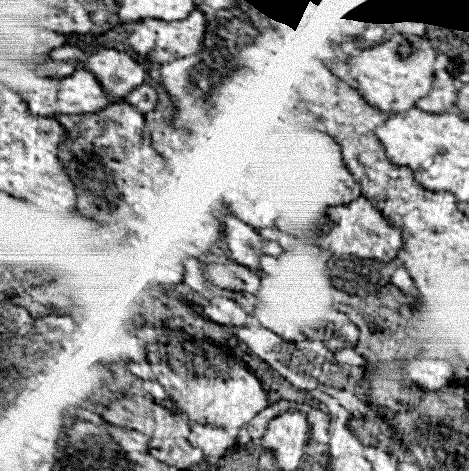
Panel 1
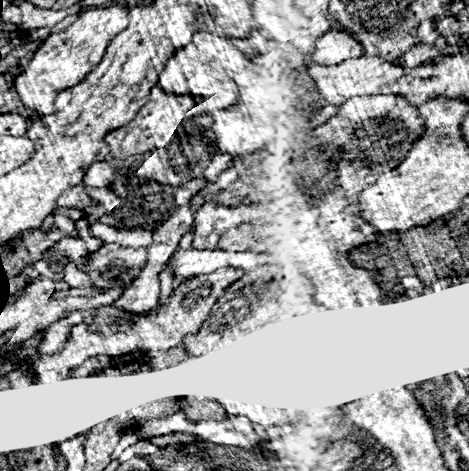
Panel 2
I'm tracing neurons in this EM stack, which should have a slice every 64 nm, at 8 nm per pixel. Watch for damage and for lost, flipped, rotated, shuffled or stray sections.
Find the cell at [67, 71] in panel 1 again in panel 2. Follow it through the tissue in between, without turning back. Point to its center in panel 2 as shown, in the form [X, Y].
[426, 54]

